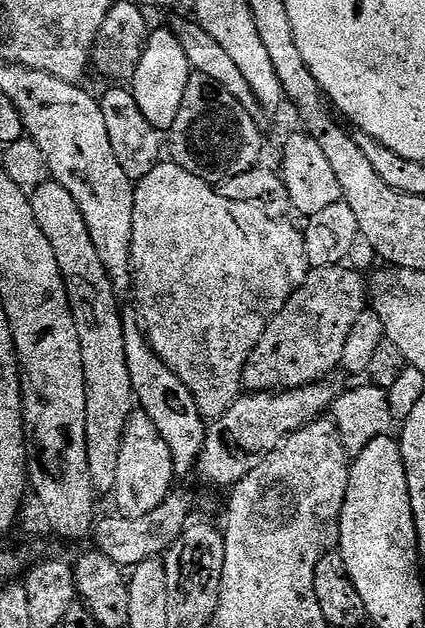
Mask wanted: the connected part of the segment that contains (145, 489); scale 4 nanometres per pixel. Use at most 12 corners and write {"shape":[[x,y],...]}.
{"shape":[[132,412],[113,498],[124,517],[159,507],[177,480],[171,448]]}

